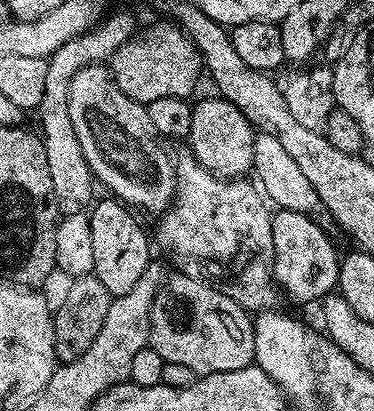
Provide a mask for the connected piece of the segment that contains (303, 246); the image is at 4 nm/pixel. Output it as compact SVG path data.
M281 209L272 216L274 257L270 274L279 290L296 303L315 304L323 300L324 296L333 294L338 287L341 256L336 255L331 237L316 221L311 215Z

